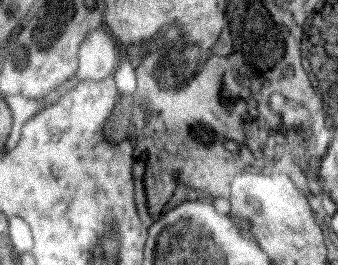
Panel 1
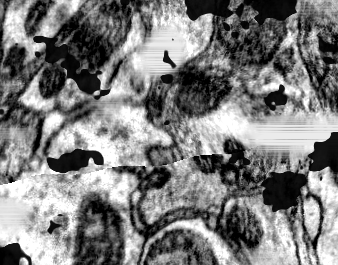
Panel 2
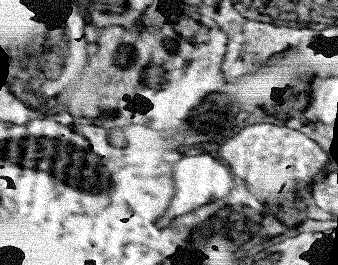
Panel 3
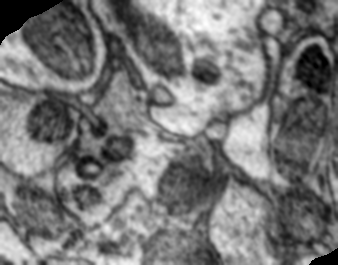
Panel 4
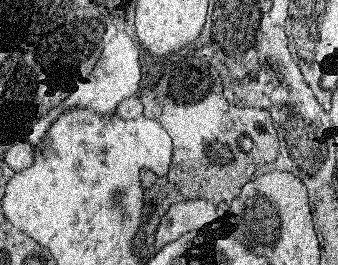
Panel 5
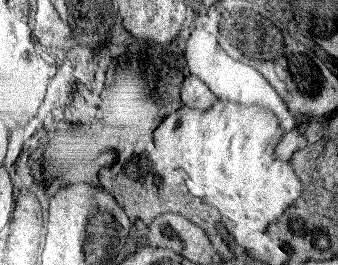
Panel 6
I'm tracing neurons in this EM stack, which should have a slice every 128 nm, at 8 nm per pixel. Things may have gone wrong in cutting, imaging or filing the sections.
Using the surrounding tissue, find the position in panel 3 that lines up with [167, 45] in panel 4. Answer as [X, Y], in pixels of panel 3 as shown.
[94, 181]

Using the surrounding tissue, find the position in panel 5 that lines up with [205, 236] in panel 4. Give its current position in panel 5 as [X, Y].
[203, 30]

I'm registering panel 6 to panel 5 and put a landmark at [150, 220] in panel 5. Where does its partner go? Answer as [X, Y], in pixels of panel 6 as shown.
[210, 233]

